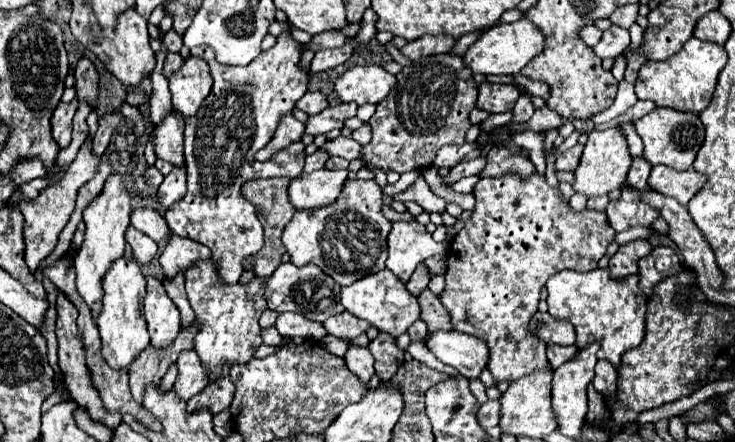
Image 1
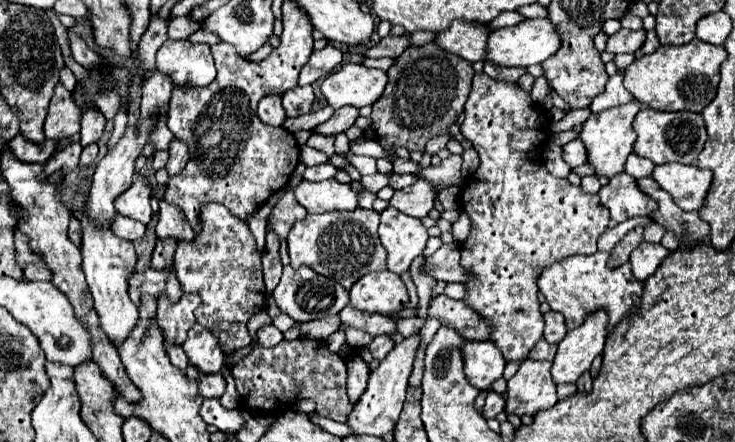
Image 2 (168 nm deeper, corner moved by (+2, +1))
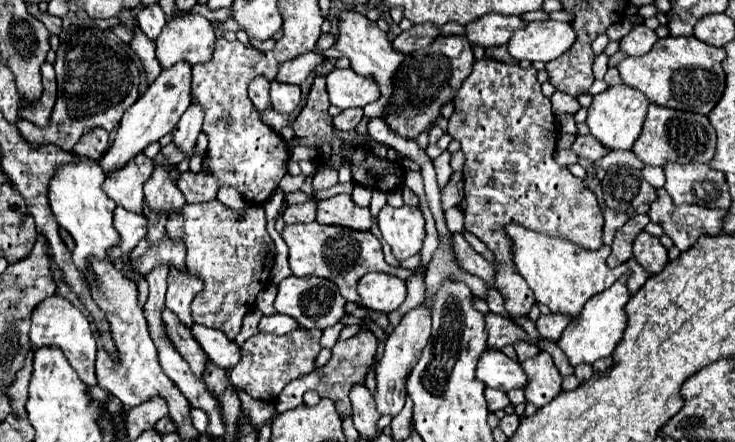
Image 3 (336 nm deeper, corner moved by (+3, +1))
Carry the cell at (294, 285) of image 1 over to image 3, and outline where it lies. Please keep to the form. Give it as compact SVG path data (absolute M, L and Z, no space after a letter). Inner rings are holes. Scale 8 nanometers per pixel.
M288 276L288 278L284 278L278 284L278 296L274 302L276 312L296 318L300 322L300 326L308 328L308 330L312 330L312 328L324 330L328 326L334 326L346 314L344 306L346 306L346 300L338 292L338 288L332 282L328 282L324 278L316 278L316 276L306 276L306 278Z

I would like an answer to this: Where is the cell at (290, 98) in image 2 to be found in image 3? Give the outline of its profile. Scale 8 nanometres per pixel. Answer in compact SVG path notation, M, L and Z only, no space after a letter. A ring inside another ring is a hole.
M272 82L272 86L270 86L272 108L280 114L292 114L296 110L296 106L300 104L300 96L302 96L300 86L282 84L282 82Z

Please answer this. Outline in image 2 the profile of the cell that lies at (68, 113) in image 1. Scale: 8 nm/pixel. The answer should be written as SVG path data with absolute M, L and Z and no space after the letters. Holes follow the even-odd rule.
M57 82L43 126L45 136L53 140L73 136L79 132L79 120L81 120L81 112L77 112L73 100L69 100L69 90L61 82Z

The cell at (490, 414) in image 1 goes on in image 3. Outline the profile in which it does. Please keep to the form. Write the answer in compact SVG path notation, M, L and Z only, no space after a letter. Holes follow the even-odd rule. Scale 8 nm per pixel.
M486 388L486 402L488 402L488 408L490 408L492 412L502 410L502 408L506 408L506 406L510 404L506 392L494 390L494 388Z

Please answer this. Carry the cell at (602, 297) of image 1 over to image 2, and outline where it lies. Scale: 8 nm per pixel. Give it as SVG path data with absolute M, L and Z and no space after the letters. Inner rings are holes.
M597 250L591 256L569 256L551 266L545 266L537 278L539 292L547 298L547 304L553 312L561 312L565 316L567 328L577 328L587 314L605 308L609 314L609 330L613 330L619 320L623 320L635 306L635 298L641 296L643 284L633 276L631 264L625 262L619 268L607 268L607 252Z

